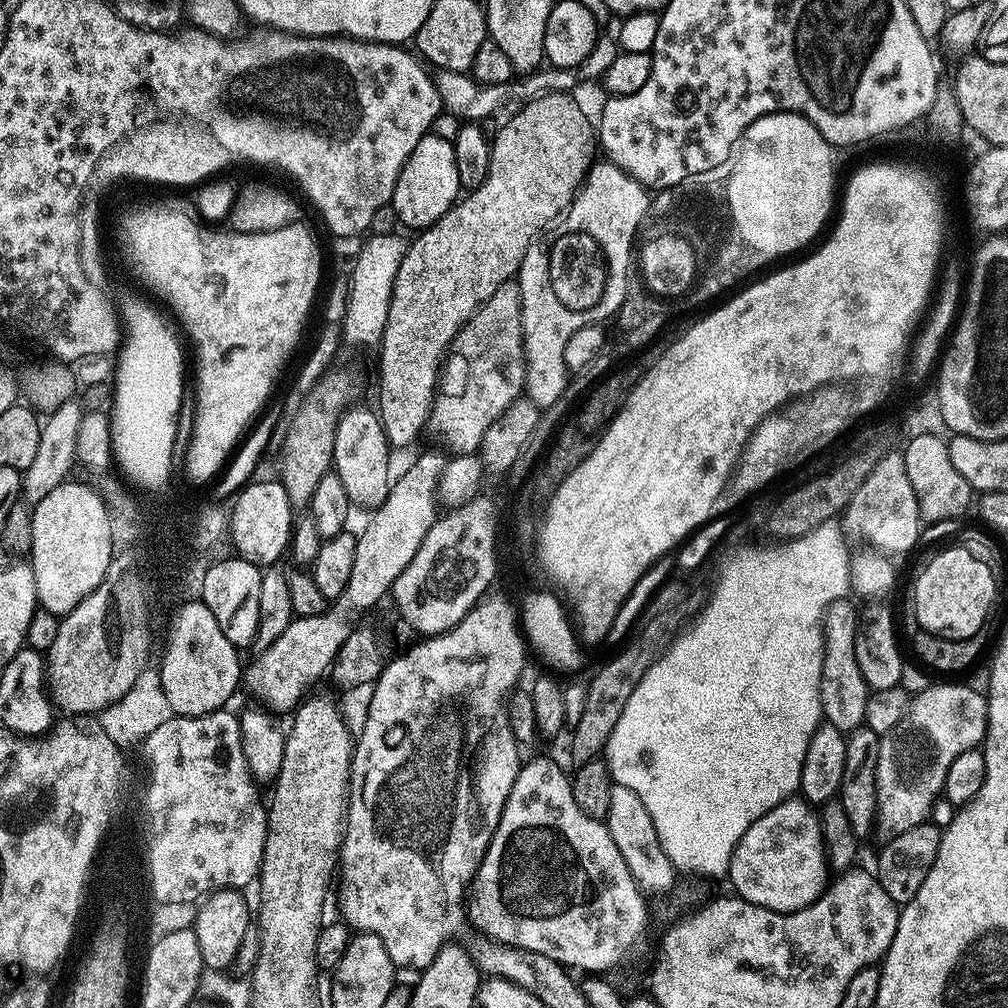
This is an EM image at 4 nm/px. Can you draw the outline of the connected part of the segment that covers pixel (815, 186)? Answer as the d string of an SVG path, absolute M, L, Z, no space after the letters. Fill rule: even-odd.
M771 112L769 116L755 120L744 133L747 139L743 156L732 176L732 207L736 220L741 220L742 228L750 234L756 248L762 252L778 252L782 258L788 258L791 252L798 251L819 234L820 227L832 212L832 191L836 188L836 172L832 169L833 145L798 112Z

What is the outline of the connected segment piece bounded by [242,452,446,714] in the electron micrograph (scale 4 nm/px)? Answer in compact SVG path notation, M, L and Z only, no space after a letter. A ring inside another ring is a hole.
M424 452L397 480L395 477L391 481L386 502L369 515L372 517L368 525L356 536L354 570L350 570L348 589L339 600L325 607L328 608L325 612L293 618L280 637L265 652L259 653L249 668L247 665L243 683L260 696L264 708L276 714L291 713L301 703L303 692L336 663L340 647L357 627L360 611L370 611L384 595L391 593L398 574L410 566L410 558L418 554L418 546L422 546L430 526L438 519L436 504L445 463L446 456L442 453Z

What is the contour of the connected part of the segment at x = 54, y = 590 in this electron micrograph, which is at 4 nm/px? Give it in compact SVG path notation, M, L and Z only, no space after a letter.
M65 482L54 486L46 498L42 498L32 509L32 550L30 563L34 574L36 599L39 607L50 610L64 618L93 592L108 572L114 551L111 544L110 523L106 506L95 487Z

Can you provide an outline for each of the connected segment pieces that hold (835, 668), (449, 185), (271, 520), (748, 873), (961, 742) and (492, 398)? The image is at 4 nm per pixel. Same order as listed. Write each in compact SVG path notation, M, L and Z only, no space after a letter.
M845 598L830 605L824 612L824 661L820 675L820 710L823 719L839 732L849 734L864 724L866 702L870 689L862 670L858 670L858 658L854 654L858 608Z
M429 134L422 137L418 146L414 146L414 150L409 154L394 186L390 208L391 211L396 211L397 218L406 227L423 230L438 222L438 218L445 216L461 192L458 162L454 162L452 142L443 141L442 138Z
M279 480L248 482L236 492L234 501L236 505L230 508L230 539L236 547L235 555L257 566L275 565L272 563L289 551L294 525L294 505L288 501L283 484Z
M784 798L778 806L765 810L762 818L750 824L738 846L734 846L734 854L730 858L726 873L726 880L732 883L731 891L741 900L775 912L797 912L798 909L806 908L816 901L826 882L820 875L820 869L825 869L826 862L820 838L820 826L817 823L818 816L815 811L812 811L813 813L810 811L812 810L803 799Z
M967 683L938 684L912 696L911 710L906 718L893 732L880 737L878 750L878 770L876 771L876 817L879 831L891 838L902 834L902 830L910 830L910 826L918 826L929 819L932 805L944 791L946 770L950 762L971 748L980 748L984 733L988 730L988 701L982 693L975 693Z
M515 279L502 282L494 294L460 329L450 345L450 355L438 381L438 395L432 401L431 419L436 428L448 439L456 454L472 454L479 449L486 430L525 391L524 386L524 331L522 330L522 294Z

